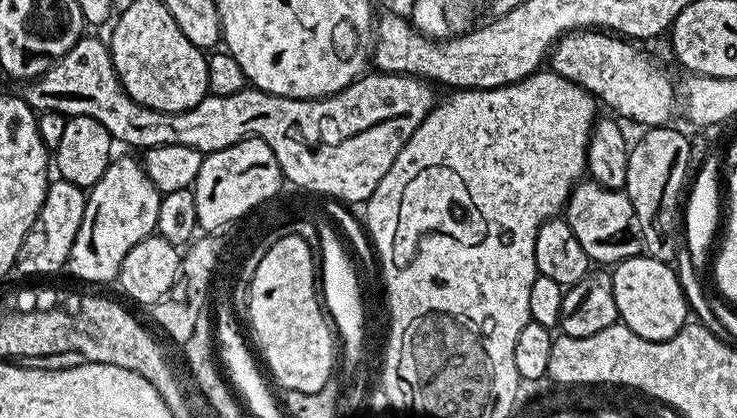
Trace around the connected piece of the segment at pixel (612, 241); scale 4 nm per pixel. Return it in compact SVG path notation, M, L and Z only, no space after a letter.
M595 182L577 184L566 205L566 219L570 230L574 230L574 238L578 238L593 265L615 266L644 252L644 239L634 206L623 190L603 188Z

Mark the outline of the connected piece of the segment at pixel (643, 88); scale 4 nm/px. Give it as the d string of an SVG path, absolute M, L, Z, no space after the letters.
M607 30L567 32L552 45L550 68L562 78L582 85L603 107L613 108L617 117L625 116L643 126L664 126L678 108L678 88L672 85L667 70L640 48Z

